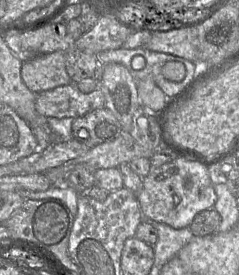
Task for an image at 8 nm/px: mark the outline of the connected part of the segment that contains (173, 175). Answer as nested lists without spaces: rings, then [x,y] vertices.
[[[183,157],[152,166],[149,174],[143,178],[143,188],[136,197],[143,218],[165,223],[175,229],[189,227],[199,212],[213,208],[217,200],[209,168],[196,160]]]

